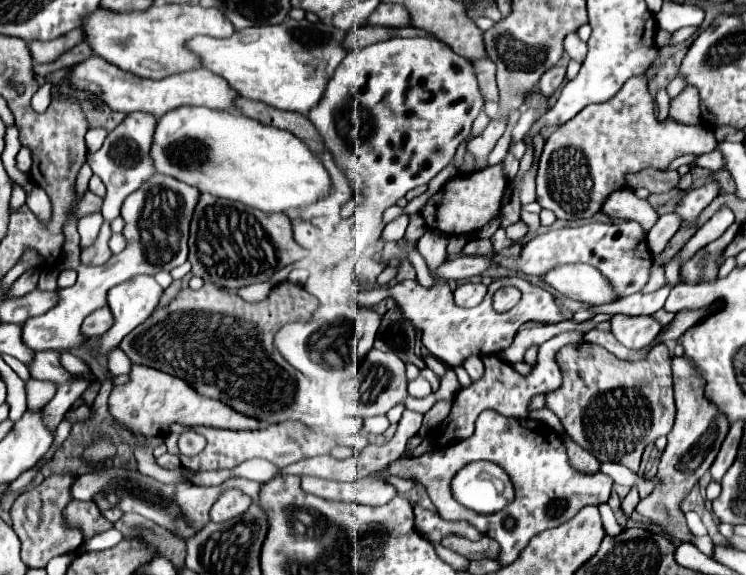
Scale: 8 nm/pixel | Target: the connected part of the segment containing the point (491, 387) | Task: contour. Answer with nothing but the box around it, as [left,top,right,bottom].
[432,331,584,447]

